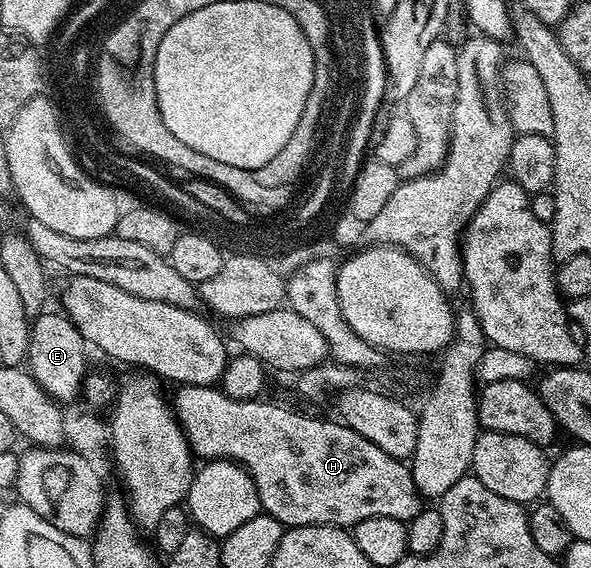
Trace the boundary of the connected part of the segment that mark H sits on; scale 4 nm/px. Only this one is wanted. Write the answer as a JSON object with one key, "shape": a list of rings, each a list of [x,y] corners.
{"shape":[[[183,385],[178,388],[179,391],[173,395],[173,410],[179,417],[179,424],[183,426],[185,437],[191,446],[192,456],[200,460],[210,461],[213,459],[230,459],[233,463],[240,463],[241,466],[253,477],[257,485],[259,494],[259,506],[266,514],[271,515],[278,523],[283,524],[284,528],[288,527],[342,527],[350,529],[355,524],[365,521],[365,517],[393,517],[404,521],[417,517],[421,510],[421,496],[419,490],[413,485],[410,466],[404,460],[389,457],[389,453],[384,453],[373,445],[373,441],[365,441],[361,433],[357,433],[352,427],[347,426],[342,421],[331,419],[318,419],[315,415],[302,415],[299,411],[290,411],[287,407],[282,407],[279,403],[263,403],[262,398],[250,399],[249,401],[237,401],[229,397],[218,386],[209,387],[192,387]]]}

